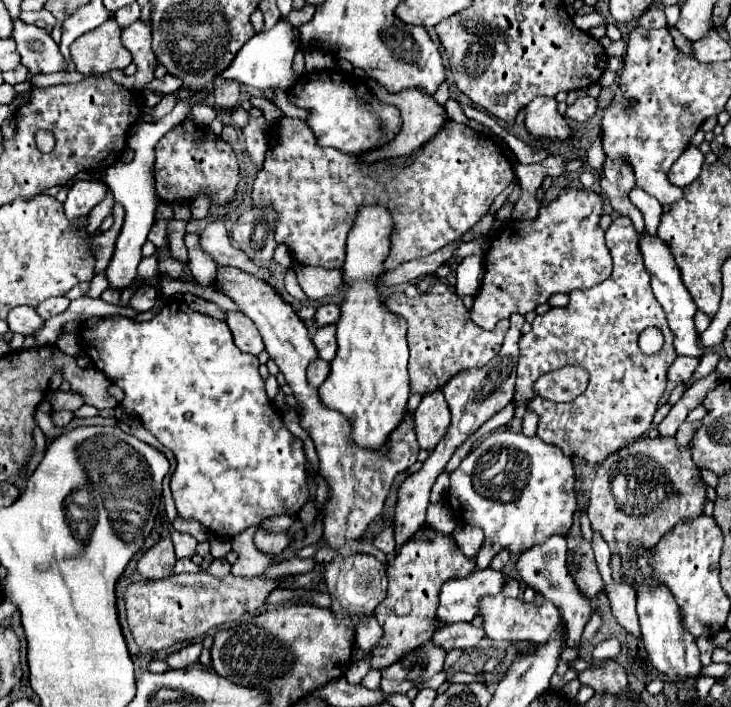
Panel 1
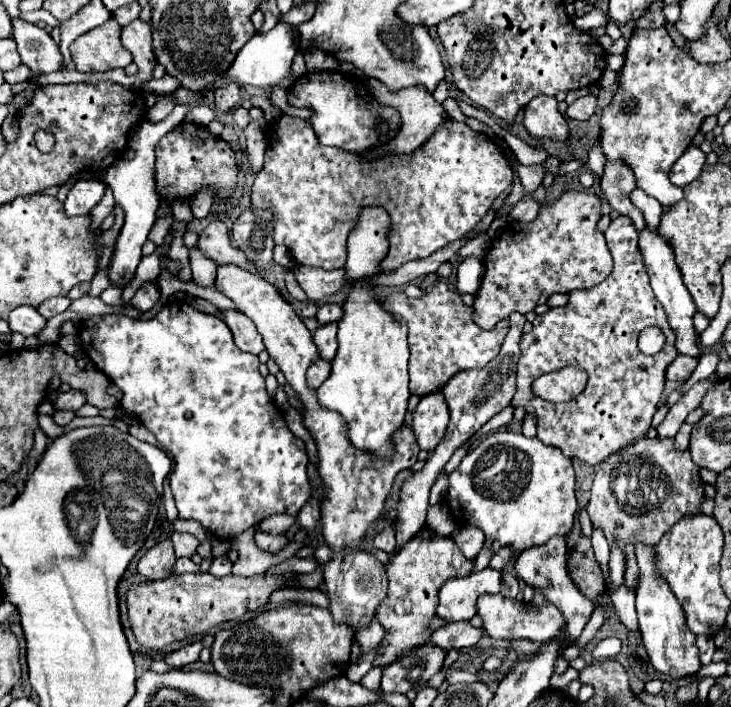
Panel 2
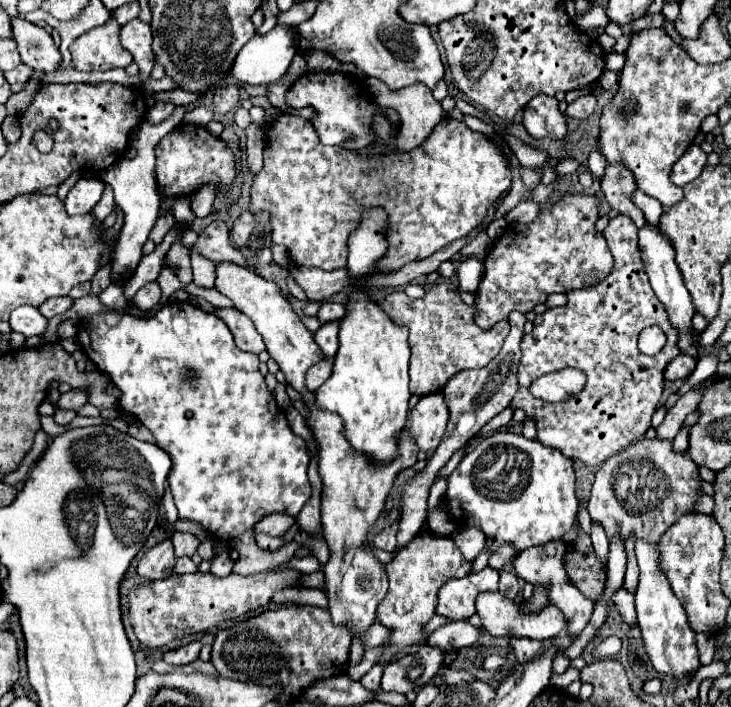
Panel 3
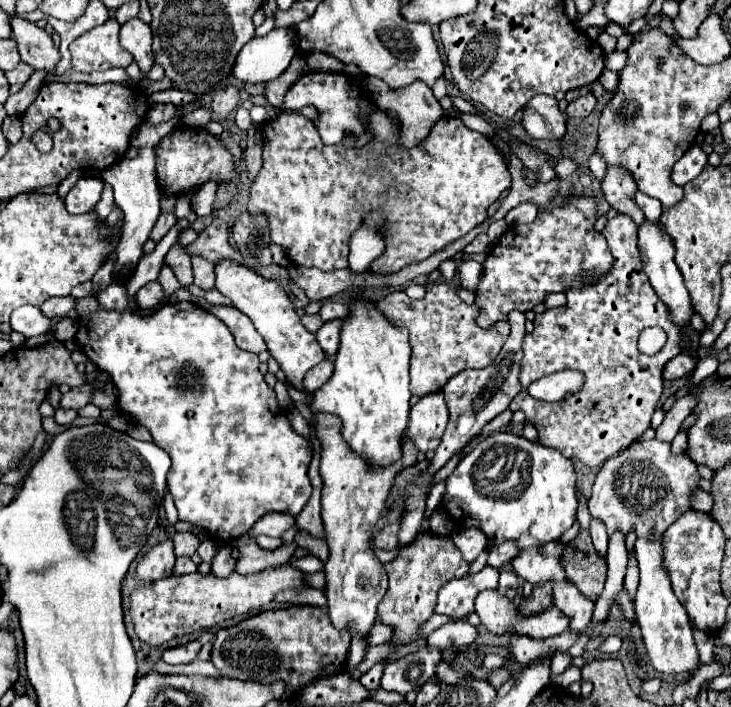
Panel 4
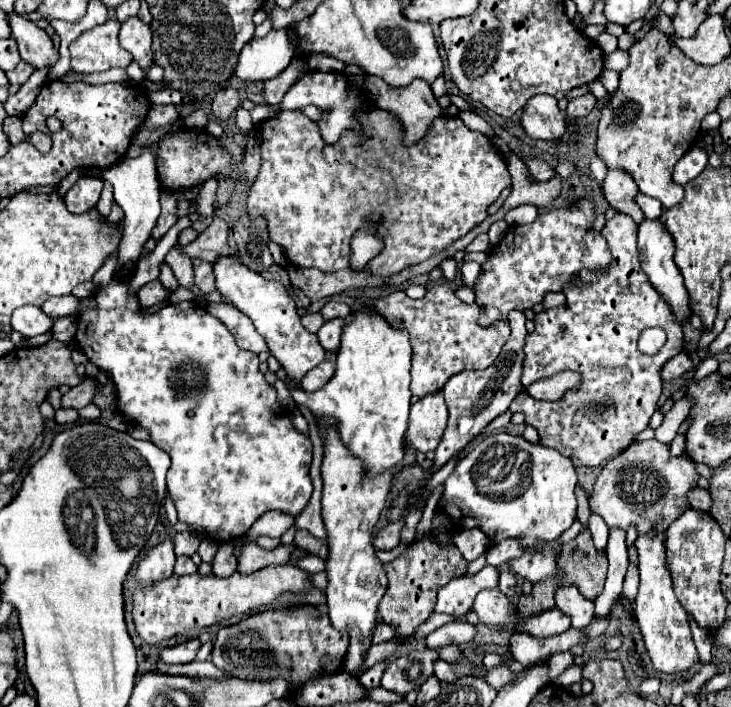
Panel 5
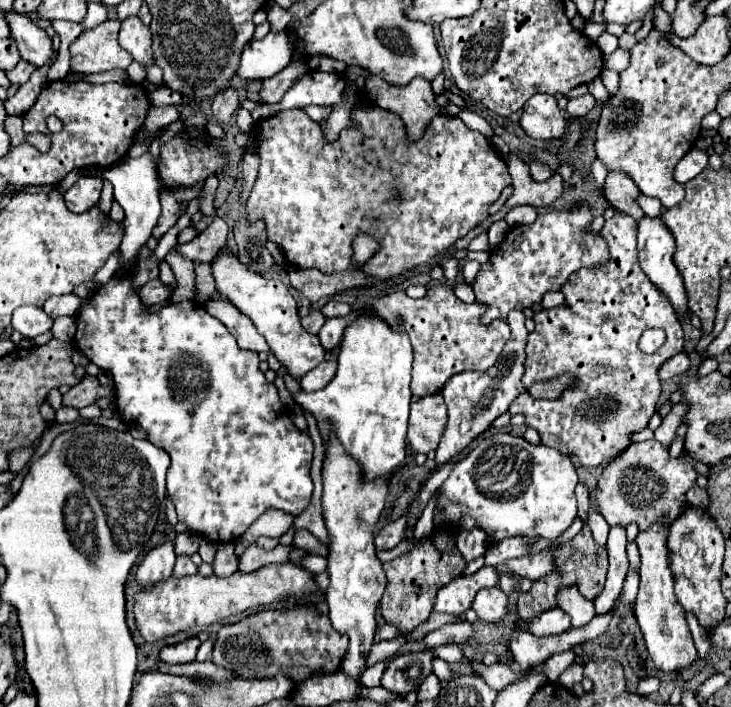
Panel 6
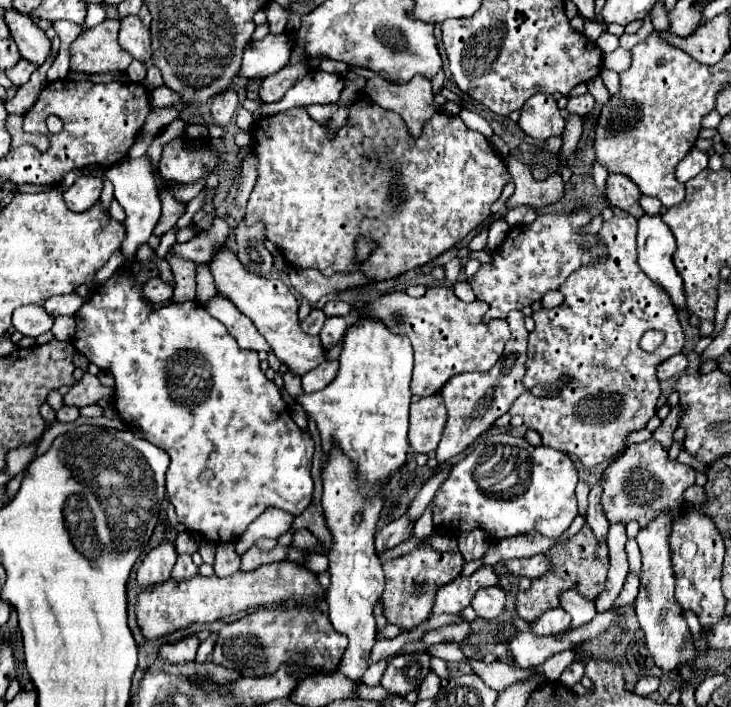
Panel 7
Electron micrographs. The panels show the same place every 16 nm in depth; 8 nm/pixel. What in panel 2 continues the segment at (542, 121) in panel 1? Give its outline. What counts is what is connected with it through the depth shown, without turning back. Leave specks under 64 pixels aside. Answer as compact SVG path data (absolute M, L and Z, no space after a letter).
M536 96L524 108L524 126L534 138L550 138L550 140L566 140L568 138L568 122L558 112L558 100L550 96Z

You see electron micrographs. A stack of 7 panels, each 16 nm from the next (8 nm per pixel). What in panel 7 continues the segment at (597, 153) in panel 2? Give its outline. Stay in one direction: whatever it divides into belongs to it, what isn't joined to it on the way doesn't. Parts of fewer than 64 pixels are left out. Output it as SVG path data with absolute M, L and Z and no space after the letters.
M594 162L592 164L592 178L594 178L594 184L598 188L598 192L604 196L604 182L606 182L606 176L608 176L608 170L600 164L600 162Z

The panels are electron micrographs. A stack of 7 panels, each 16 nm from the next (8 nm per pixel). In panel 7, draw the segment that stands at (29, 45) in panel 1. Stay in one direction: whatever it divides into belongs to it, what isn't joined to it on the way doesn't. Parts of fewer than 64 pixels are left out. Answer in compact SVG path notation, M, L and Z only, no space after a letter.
M6 10L6 24L10 28L10 34L14 38L14 42L18 44L20 56L24 60L30 60L36 66L42 66L48 56L52 54L52 42L50 38L44 34L44 30L40 30L30 16L12 10Z

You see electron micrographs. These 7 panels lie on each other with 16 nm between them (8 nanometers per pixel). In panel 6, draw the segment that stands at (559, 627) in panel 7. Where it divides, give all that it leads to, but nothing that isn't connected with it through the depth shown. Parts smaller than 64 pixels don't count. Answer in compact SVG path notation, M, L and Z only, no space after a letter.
M550 608L540 616L526 620L526 630L532 632L534 636L554 636L566 632L568 628L570 628L568 614L560 612L560 608Z

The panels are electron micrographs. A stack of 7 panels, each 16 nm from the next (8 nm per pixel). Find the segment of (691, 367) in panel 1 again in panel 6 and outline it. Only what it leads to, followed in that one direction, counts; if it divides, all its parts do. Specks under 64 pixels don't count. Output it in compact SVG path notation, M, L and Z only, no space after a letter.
M680 352L672 360L664 362L664 368L660 368L660 378L670 380L670 378L676 378L676 376L682 376L688 368L690 368L690 358L684 352Z

